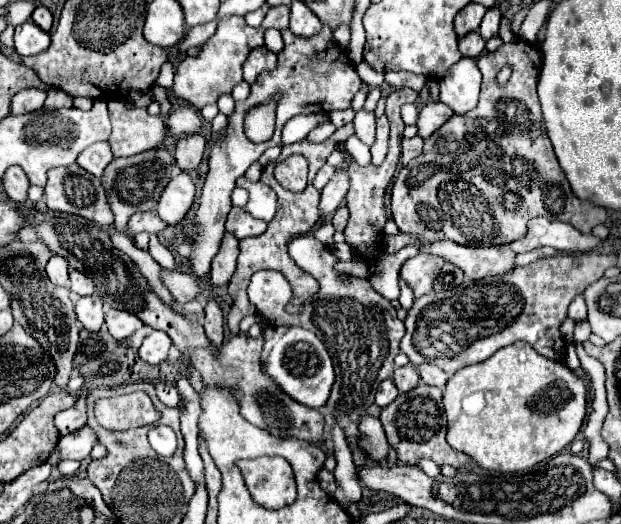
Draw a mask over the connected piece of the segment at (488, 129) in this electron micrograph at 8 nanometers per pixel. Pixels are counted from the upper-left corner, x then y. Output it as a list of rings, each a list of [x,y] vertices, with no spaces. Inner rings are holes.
[[[516,38],[508,44],[502,44],[496,52],[484,54],[478,60],[478,68],[484,76],[478,106],[468,114],[452,116],[440,130],[424,140],[424,152],[400,170],[392,186],[392,218],[402,232],[416,234],[422,242],[448,238],[462,246],[488,248],[524,238],[526,222],[534,216],[568,222],[584,234],[590,234],[594,226],[604,224],[604,208],[596,208],[594,204],[578,200],[572,194],[570,184],[552,150],[550,138],[542,130],[542,112],[536,94],[540,64],[534,60],[530,50],[540,48],[528,44],[522,38]],[[504,64],[512,64],[512,74],[504,86],[498,86],[496,74]]]

